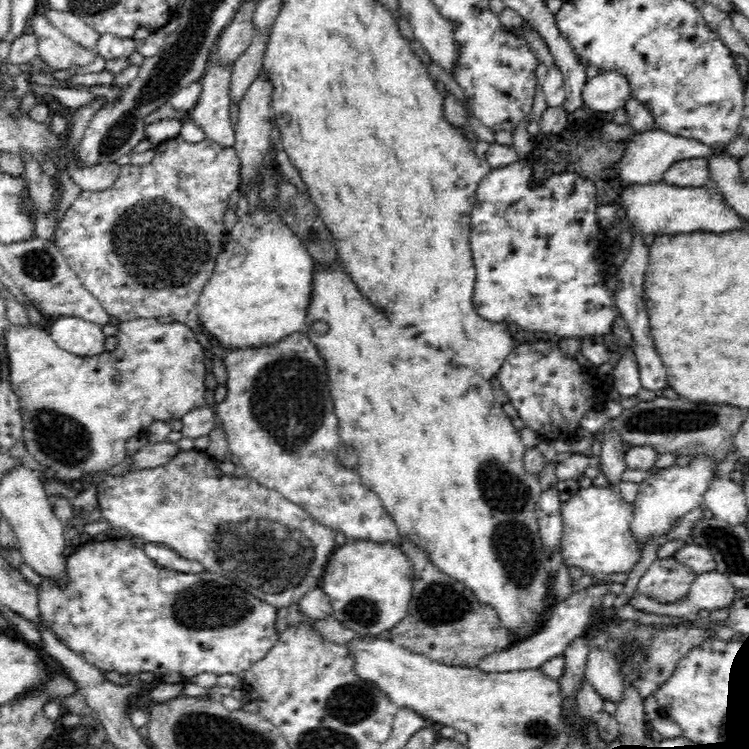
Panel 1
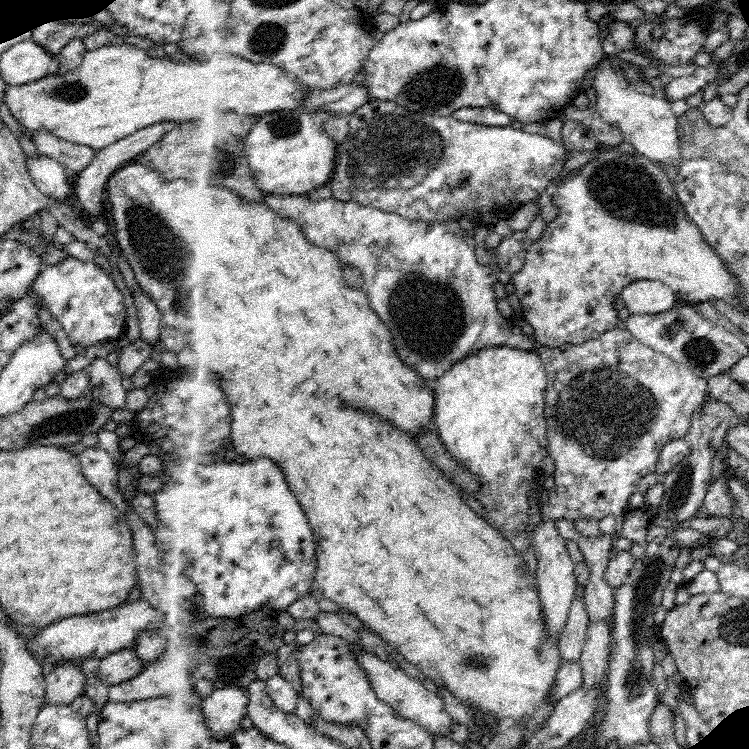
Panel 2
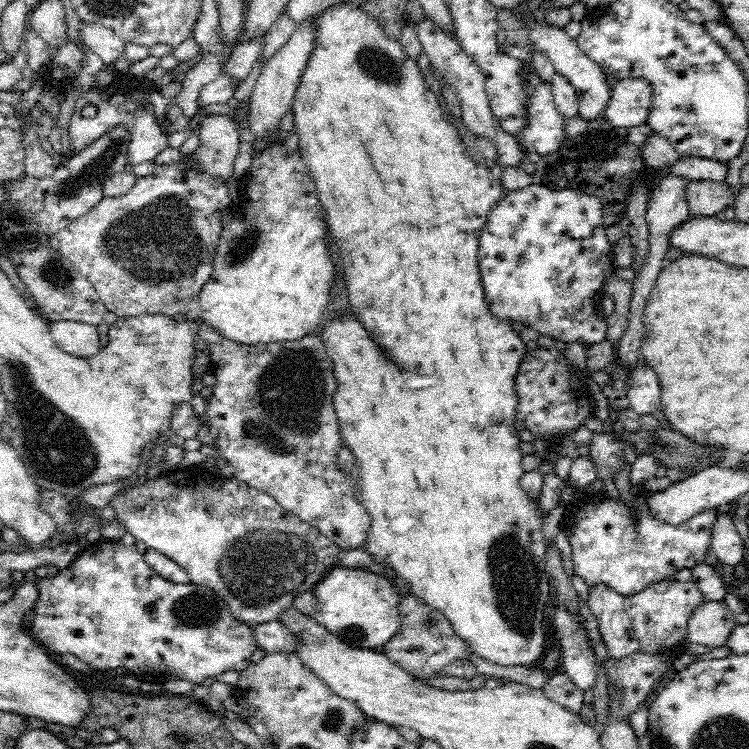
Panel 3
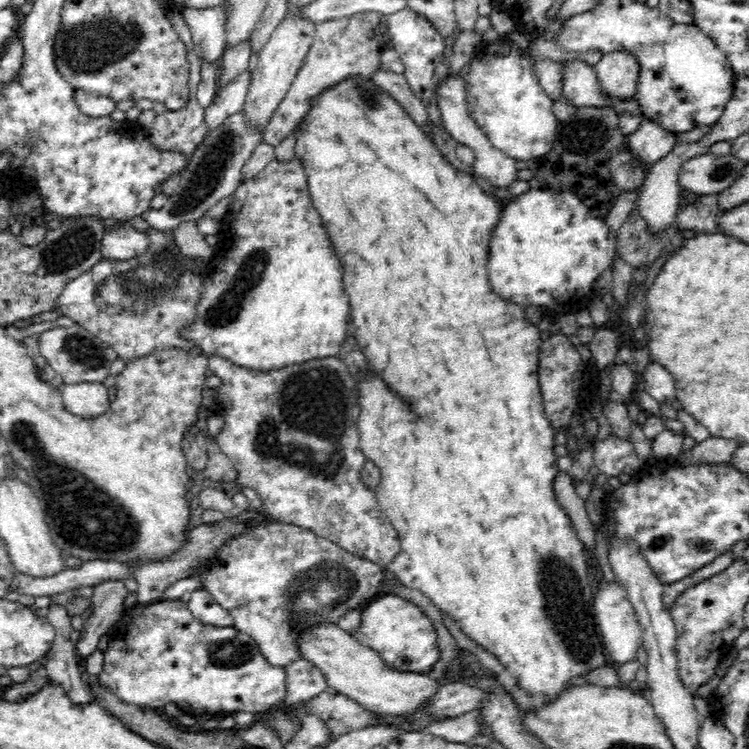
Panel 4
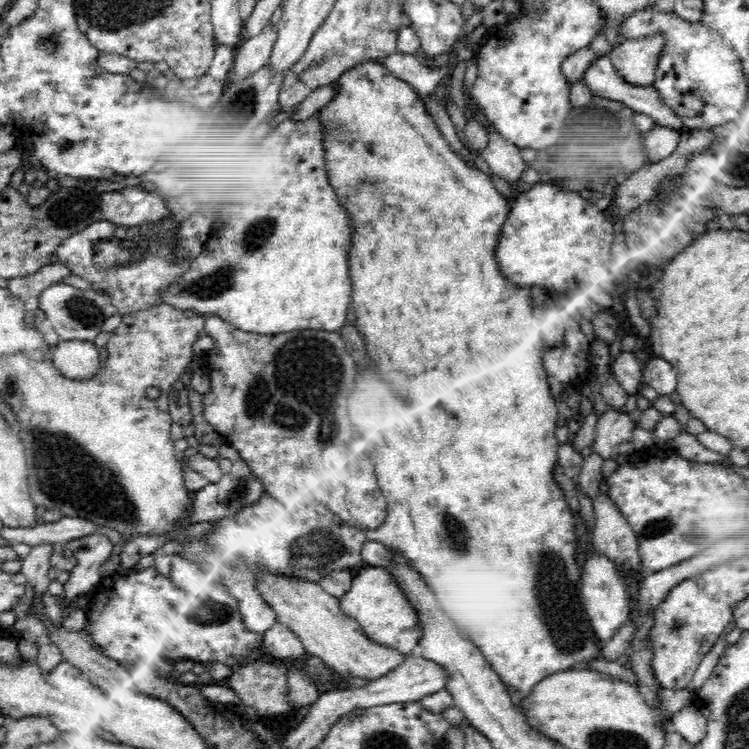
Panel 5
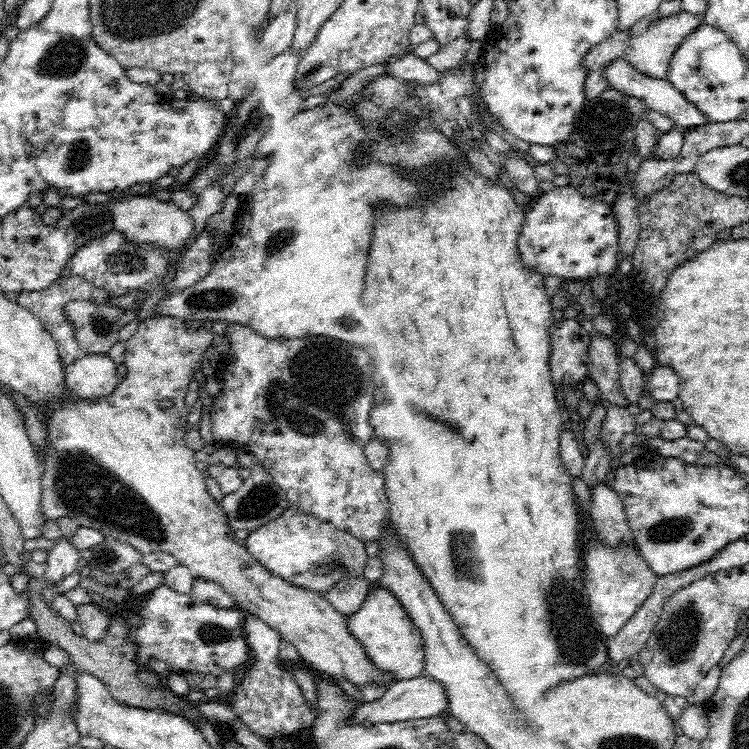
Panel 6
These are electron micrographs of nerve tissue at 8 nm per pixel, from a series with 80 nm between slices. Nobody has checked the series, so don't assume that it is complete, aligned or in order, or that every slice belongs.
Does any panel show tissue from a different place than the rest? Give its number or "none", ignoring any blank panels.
none

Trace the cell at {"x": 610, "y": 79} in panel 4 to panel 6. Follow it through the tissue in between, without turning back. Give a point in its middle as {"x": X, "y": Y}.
{"x": 651, "y": 53}

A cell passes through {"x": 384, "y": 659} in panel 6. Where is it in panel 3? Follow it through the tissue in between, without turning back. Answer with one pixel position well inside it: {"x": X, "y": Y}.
{"x": 360, "y": 608}

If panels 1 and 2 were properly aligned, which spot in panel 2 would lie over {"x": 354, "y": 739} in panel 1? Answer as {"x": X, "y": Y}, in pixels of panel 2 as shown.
{"x": 253, "y": 8}

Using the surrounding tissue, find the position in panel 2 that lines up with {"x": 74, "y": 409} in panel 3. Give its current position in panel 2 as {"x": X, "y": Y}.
{"x": 623, "y": 230}

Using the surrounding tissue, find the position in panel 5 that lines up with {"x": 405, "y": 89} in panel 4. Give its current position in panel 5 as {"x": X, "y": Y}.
{"x": 418, "y": 69}

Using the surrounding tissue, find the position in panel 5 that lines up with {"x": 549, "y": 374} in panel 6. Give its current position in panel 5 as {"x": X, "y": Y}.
{"x": 546, "y": 368}

